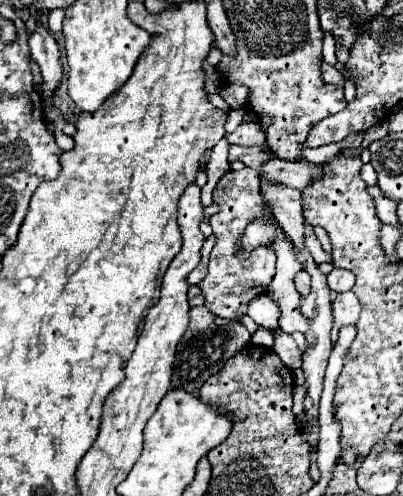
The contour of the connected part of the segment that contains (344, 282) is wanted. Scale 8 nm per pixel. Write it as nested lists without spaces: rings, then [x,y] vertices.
[[[332,269],[328,275],[328,287],[332,291],[352,291],[354,287],[354,273],[346,269]]]

